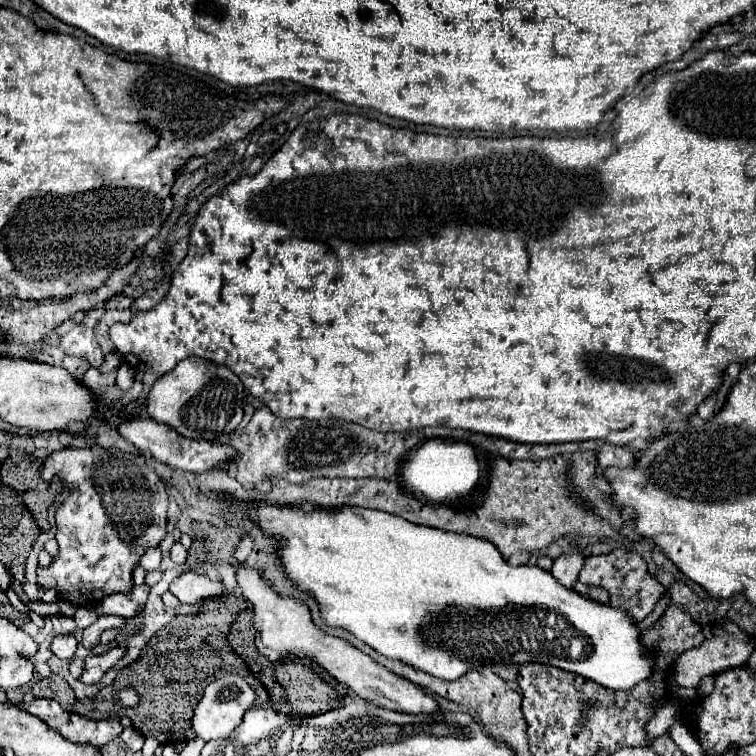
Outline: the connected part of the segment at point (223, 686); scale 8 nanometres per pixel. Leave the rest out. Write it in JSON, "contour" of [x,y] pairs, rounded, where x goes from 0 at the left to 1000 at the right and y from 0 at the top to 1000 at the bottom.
{"contour":[[[296,892],[296,894],[286,897],[283,902],[278,902],[270,910],[267,923],[257,934],[257,944],[251,950],[254,968],[259,971],[259,976],[267,976],[272,981],[275,979],[302,976],[304,968],[320,955],[323,942],[331,939],[336,923],[339,923],[336,913],[328,907],[328,902],[320,894],[315,894],[315,892]]]}

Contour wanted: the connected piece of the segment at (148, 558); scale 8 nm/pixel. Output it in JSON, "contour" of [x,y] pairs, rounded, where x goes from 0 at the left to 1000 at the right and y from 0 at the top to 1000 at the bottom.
{"contour":[[[198,725],[183,743],[183,749],[188,749],[193,757],[198,754],[206,754],[212,749],[212,741],[214,741],[214,730],[209,725]]]}

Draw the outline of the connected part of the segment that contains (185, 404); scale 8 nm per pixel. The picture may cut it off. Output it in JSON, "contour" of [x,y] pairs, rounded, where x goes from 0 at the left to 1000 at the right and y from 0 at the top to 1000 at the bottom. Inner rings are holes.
{"contour":[[[246,474],[214,500],[209,500],[196,519],[193,542],[198,553],[214,558],[246,579],[291,582],[296,574],[312,569],[320,556],[323,508],[299,484],[280,481],[267,474]]]}

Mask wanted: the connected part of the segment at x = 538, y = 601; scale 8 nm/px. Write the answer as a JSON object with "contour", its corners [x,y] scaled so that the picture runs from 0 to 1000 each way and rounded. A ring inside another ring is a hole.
{"contour":[[[296,653],[294,661],[310,675],[331,680],[333,690],[352,709],[368,714],[365,733],[378,767],[418,791],[423,815],[434,828],[455,831],[505,868],[582,899],[606,899],[627,884],[648,878],[688,881],[712,876],[767,892],[799,910],[831,913],[854,899],[865,884],[860,865],[847,852],[841,825],[820,804],[791,799],[746,778],[728,757],[712,749],[677,749],[667,743],[659,725],[638,712],[550,696],[524,680],[479,669],[413,672],[405,677],[399,669],[370,669],[344,661],[320,664],[304,653]],[[598,820],[608,823],[606,833],[598,844],[582,844],[582,825],[590,823],[595,828]]]}

